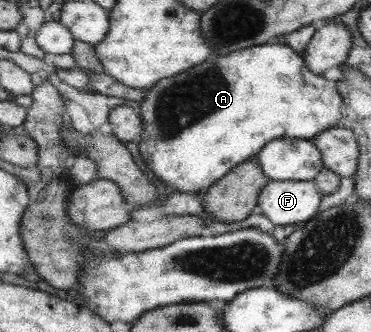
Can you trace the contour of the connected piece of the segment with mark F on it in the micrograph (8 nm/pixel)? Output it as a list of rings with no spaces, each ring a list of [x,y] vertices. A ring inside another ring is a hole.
[[[269,180],[258,193],[256,208],[272,225],[292,225],[308,221],[320,203],[320,193],[314,180]]]

